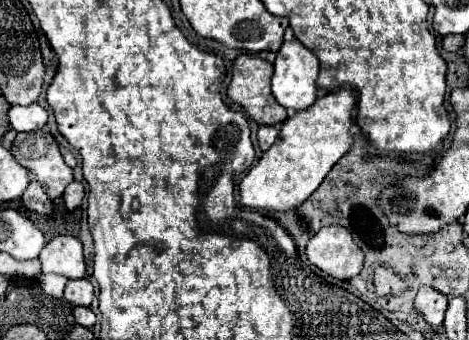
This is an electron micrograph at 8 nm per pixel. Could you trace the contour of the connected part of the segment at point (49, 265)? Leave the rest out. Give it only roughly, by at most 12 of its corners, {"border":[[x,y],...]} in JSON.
{"border":[[53,238],[39,254],[41,274],[85,278],[83,246]]}

